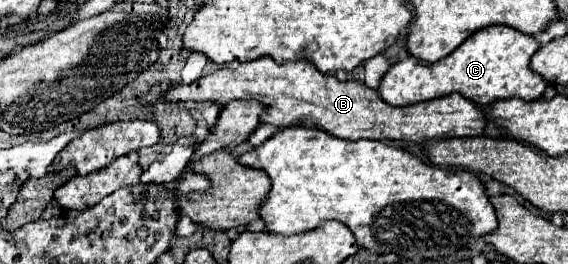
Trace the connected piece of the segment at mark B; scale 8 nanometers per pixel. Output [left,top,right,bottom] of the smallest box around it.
[144,57,486,143]

